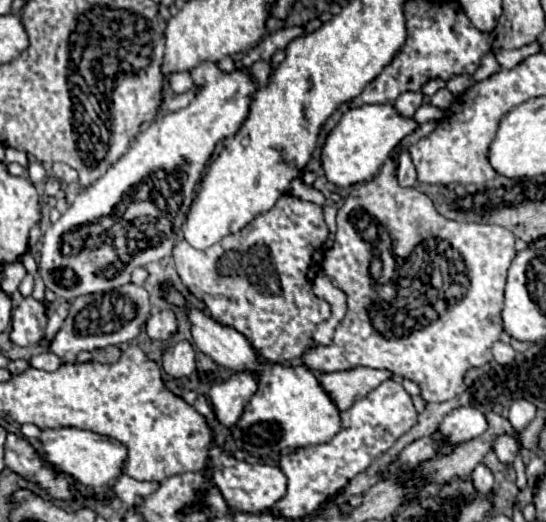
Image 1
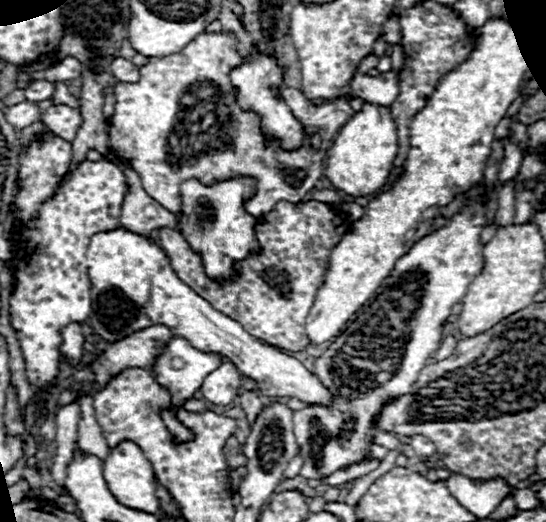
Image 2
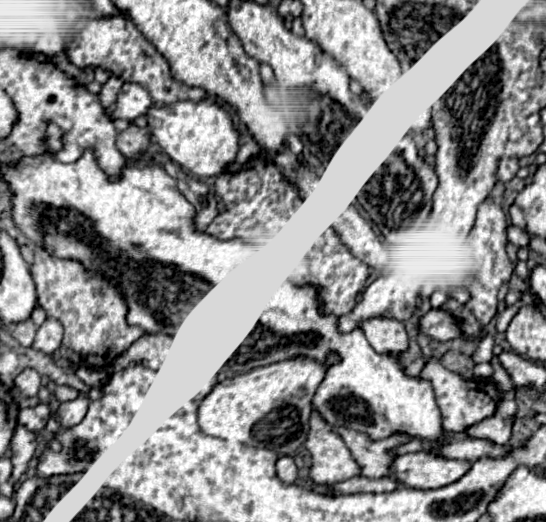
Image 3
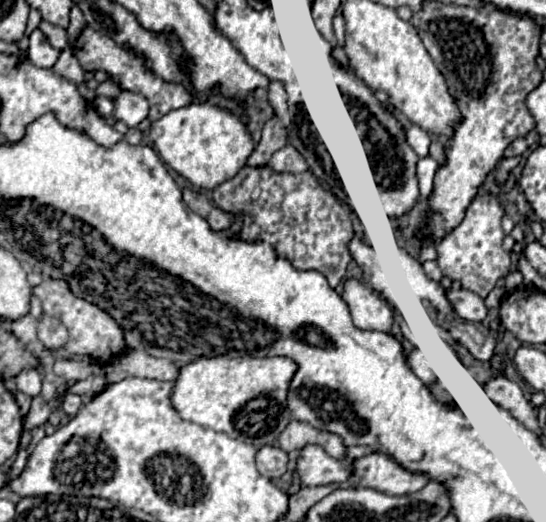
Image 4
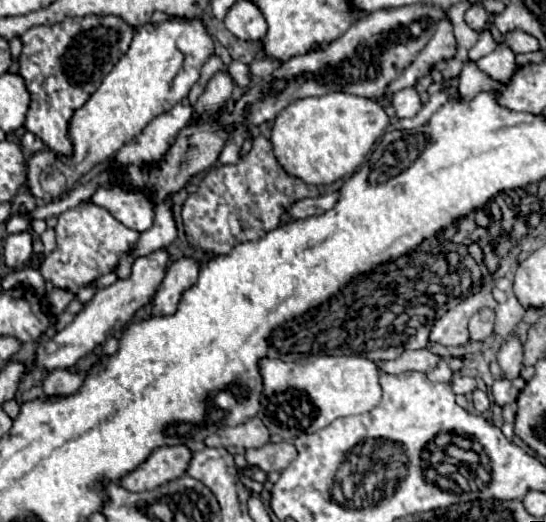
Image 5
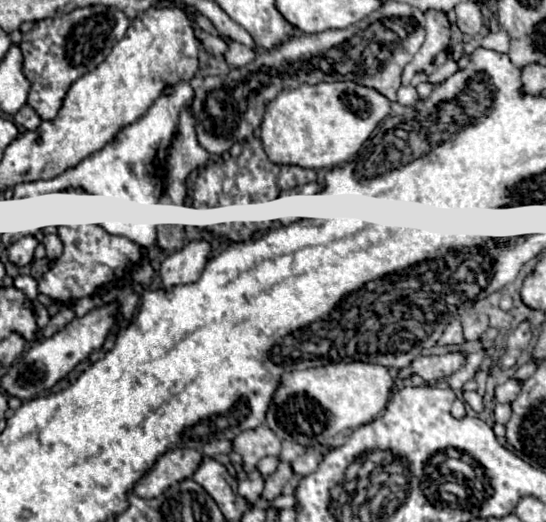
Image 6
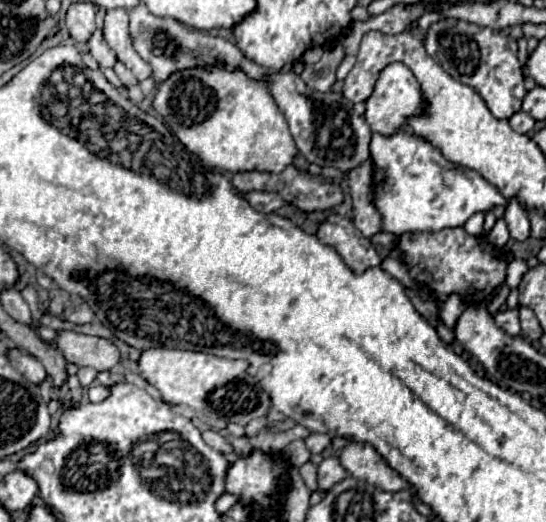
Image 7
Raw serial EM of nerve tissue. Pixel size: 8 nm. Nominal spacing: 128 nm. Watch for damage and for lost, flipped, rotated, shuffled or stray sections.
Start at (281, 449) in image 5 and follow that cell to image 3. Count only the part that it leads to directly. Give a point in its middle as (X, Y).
(286, 470)

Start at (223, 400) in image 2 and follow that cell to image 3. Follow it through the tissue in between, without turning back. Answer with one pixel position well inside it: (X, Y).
(389, 337)

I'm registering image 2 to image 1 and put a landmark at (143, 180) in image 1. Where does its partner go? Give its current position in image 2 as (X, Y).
(387, 363)

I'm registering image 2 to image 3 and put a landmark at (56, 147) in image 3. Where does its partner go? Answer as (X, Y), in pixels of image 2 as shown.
(315, 33)

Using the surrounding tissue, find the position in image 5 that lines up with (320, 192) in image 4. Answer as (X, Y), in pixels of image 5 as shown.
(213, 186)

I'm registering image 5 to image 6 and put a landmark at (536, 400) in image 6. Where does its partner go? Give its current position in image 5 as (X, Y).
(536, 390)

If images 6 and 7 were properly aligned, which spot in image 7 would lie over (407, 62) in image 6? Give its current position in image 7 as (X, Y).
(138, 64)

